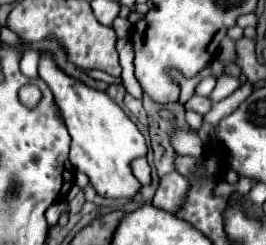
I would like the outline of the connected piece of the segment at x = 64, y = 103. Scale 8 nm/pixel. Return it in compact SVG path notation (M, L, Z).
M41 52L39 54L39 76L49 84L49 88L53 90L53 96L55 96L55 104L59 106L61 114L63 114L63 120L67 124L67 130L73 138L71 142L71 164L85 172L93 184L93 188L97 190L99 196L103 198L133 198L137 194L137 190L141 188L139 180L133 176L131 172L131 162L139 156L145 156L147 154L147 142L143 138L143 134L139 132L139 128L131 122L131 118L117 106L117 102L107 96L105 92L101 92L99 88L93 88L93 86L87 86L83 84L81 80L65 74L53 60L53 54L49 52Z

